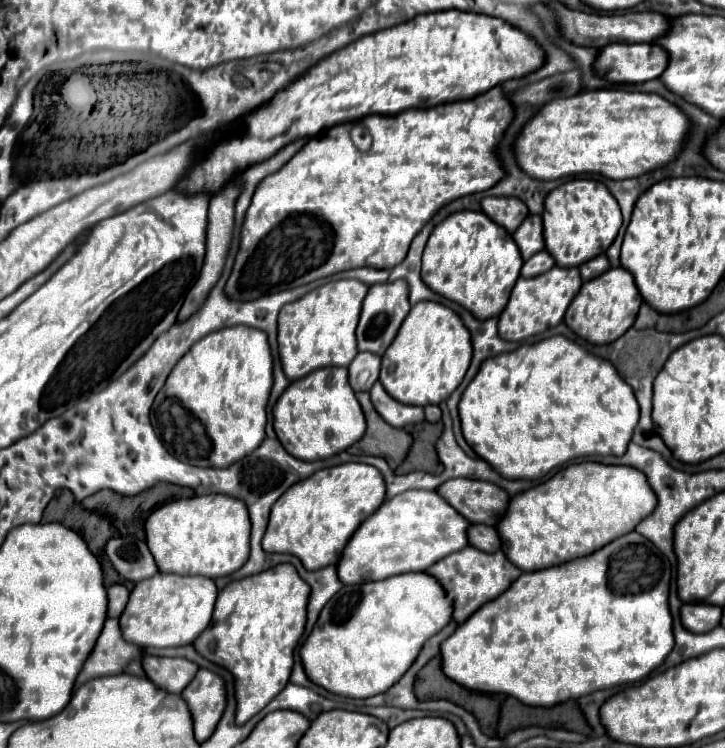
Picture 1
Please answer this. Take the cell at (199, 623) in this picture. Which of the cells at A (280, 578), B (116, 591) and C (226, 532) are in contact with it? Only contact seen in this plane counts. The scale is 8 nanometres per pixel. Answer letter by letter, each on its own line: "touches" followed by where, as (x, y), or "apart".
A: touches (210, 620)
B: touches (125, 605)
C: touches (187, 575)

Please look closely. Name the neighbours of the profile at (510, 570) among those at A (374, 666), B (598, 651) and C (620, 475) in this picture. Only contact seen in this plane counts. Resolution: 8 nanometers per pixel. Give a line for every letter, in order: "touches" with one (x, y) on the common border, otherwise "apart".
A: touches (445, 590)
B: touches (493, 599)
C: touches (511, 561)

